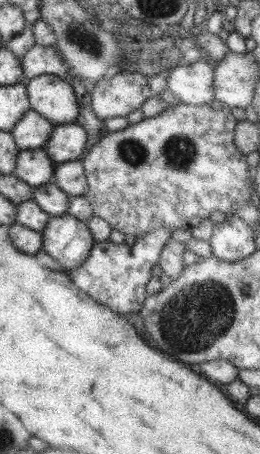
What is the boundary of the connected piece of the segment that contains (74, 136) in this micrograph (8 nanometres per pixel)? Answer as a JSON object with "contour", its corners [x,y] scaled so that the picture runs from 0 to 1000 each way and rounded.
{"contour":[[[296,271],[219,273],[165,328],[208,361],[281,355],[319,339],[331,308],[335,291]]]}

